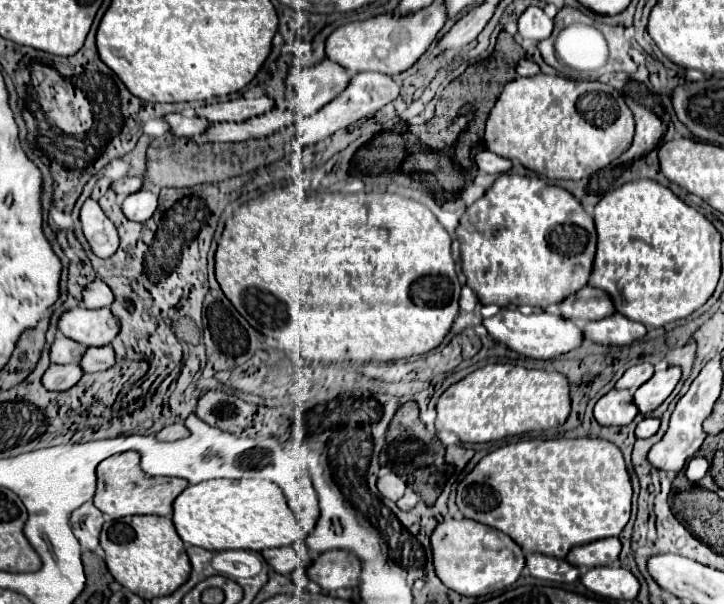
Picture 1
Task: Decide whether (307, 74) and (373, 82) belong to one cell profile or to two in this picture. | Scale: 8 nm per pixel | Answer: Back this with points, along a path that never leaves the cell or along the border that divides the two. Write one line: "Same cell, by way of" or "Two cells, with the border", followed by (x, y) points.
Two cells, with the border (327, 105), (327, 103), (331, 103), (333, 99), (336, 99), (336, 96), (339, 96), (340, 92), (344, 91), (344, 88), (348, 87), (352, 74)

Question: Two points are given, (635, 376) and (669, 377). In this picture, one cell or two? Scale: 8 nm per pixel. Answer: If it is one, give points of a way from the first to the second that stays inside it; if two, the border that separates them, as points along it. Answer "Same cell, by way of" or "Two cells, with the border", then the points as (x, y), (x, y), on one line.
Two cells, with the border (634, 392), (637, 389), (639, 389), (639, 387), (641, 387), (643, 383), (646, 383), (649, 379), (651, 379), (651, 377), (654, 375), (654, 371)

